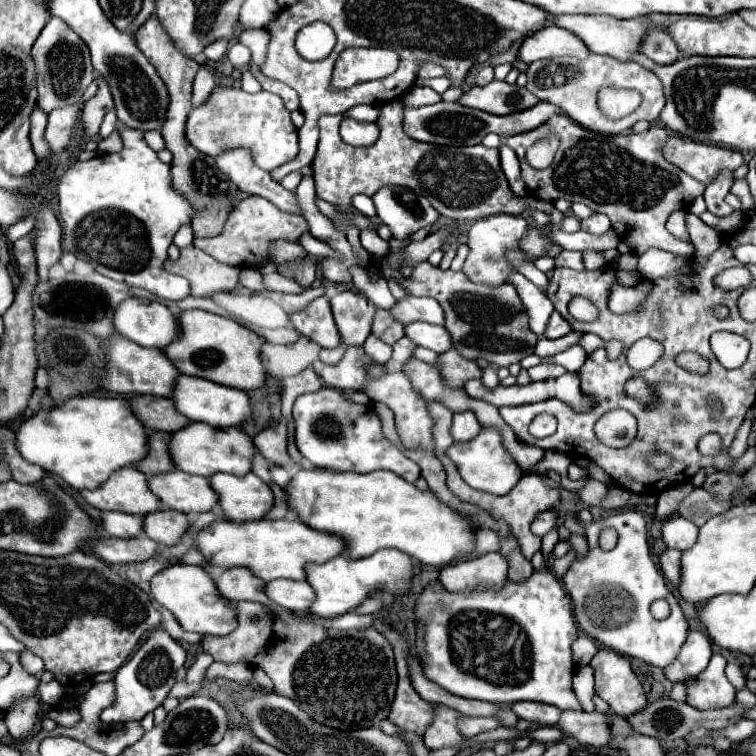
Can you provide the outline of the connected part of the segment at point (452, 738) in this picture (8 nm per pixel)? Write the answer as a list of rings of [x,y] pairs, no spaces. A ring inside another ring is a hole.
[[[440,705],[432,725],[428,727],[428,731],[424,735],[424,745],[430,751],[460,745],[464,741],[464,737],[458,733],[458,727],[456,727],[458,717],[460,717],[460,713],[456,713],[454,709],[448,709],[448,707]]]

